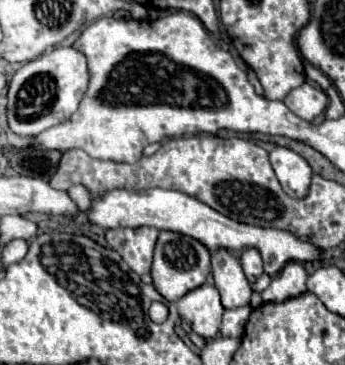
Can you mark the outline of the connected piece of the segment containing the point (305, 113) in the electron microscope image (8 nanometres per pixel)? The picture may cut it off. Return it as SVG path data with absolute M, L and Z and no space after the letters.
M307 82L295 90L289 92L289 96L283 100L285 106L297 114L303 120L313 120L322 114L327 106L327 96L320 88L313 88Z

